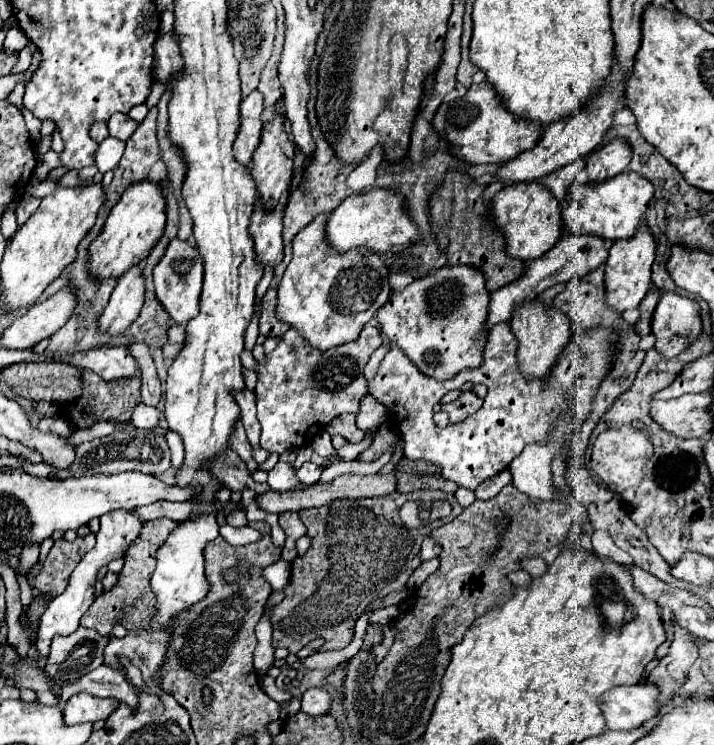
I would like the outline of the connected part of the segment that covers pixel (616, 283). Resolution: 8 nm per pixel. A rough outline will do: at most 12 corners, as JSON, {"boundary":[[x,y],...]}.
{"boundary":[[642,221],[606,261],[606,303],[636,309],[650,289],[656,241]]}

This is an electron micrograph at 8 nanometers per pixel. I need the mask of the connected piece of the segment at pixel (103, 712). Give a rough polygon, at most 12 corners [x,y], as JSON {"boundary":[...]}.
{"boundary":[[82,691],[64,703],[64,721],[76,725],[108,719],[116,699]]}

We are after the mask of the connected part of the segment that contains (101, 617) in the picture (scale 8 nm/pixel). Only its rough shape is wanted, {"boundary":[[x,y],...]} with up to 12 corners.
{"boundary":[[156,519],[126,551],[118,583],[102,591],[80,627],[144,629],[156,613],[156,551],[178,523]]}

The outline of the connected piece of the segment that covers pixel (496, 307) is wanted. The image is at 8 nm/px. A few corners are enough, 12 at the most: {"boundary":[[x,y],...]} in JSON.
{"boundary":[[562,237],[492,293],[488,329],[514,305],[604,265],[600,237]]}

